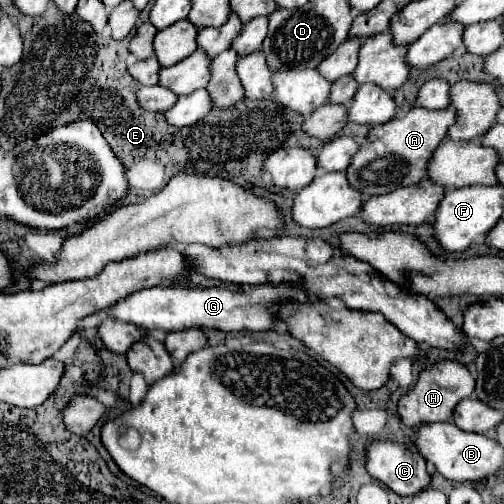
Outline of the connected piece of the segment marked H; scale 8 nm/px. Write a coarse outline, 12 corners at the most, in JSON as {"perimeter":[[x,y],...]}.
{"perimeter":[[441,360],[399,398],[407,428],[447,422],[475,380],[461,362]]}

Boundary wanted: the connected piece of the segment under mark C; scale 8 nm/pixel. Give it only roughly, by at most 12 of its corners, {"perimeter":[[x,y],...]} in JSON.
{"perimeter":[[369,442],[365,468],[399,496],[429,486],[425,460],[403,444]]}

